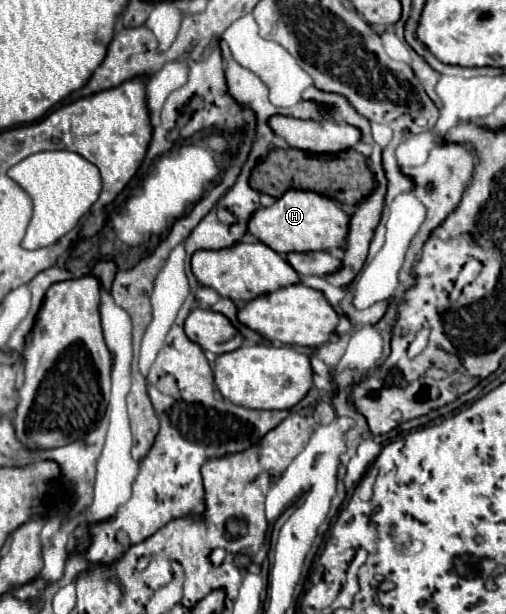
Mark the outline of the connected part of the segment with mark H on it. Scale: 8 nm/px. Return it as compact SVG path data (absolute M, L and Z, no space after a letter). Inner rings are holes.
M287 191L281 199L261 194L262 206L249 221L249 233L261 239L265 245L277 253L295 253L295 251L331 251L343 249L347 243L351 215L345 213L335 199L313 191Z

